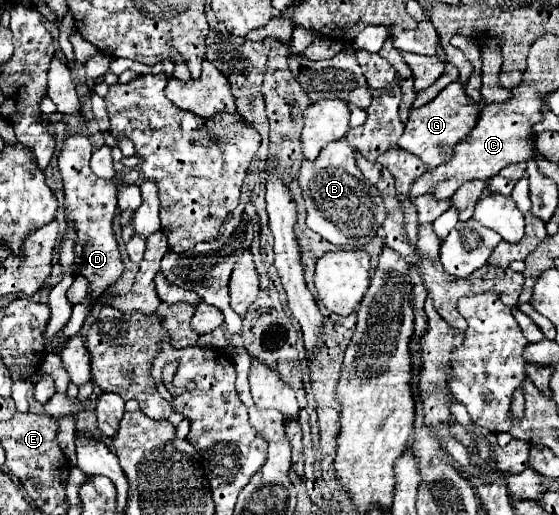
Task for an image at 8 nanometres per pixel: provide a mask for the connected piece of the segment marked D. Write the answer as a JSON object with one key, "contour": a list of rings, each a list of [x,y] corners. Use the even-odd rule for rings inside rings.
{"contour":[[[76,134],[64,142],[64,148],[58,156],[58,164],[64,182],[66,222],[76,232],[74,276],[84,276],[88,280],[88,292],[90,292],[88,298],[98,300],[116,280],[122,278],[124,264],[122,264],[122,254],[112,224],[116,216],[116,186],[108,180],[98,178],[90,170],[90,158],[92,158],[90,138]]]}

